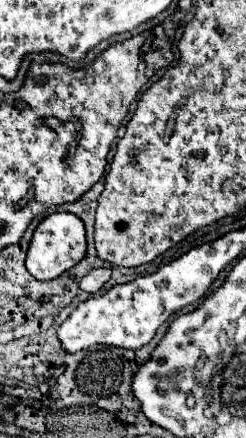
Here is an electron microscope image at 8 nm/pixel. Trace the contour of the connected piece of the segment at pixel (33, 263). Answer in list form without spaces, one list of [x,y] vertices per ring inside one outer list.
[[[56,212],[50,214],[46,220],[38,224],[34,230],[28,256],[26,256],[26,268],[36,280],[54,280],[74,264],[78,264],[86,254],[86,234],[84,234],[84,224],[78,216],[68,214],[68,212]]]

